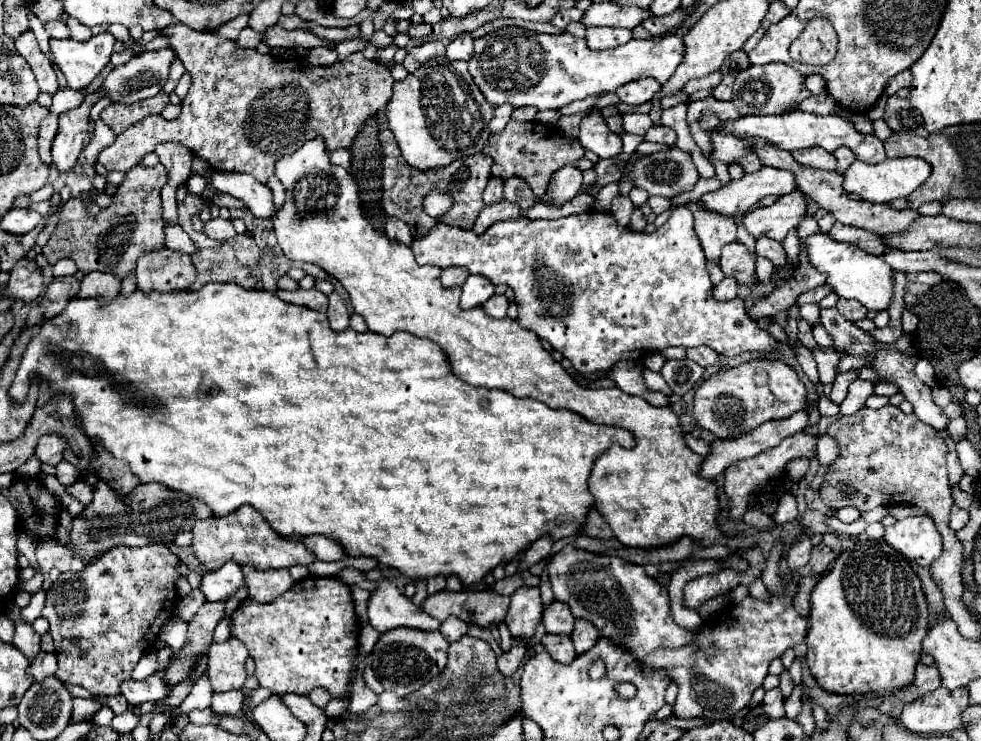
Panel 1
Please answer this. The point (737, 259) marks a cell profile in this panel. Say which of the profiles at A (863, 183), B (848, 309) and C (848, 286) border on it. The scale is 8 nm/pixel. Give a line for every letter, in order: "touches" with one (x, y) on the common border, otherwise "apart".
A: apart
B: apart
C: apart

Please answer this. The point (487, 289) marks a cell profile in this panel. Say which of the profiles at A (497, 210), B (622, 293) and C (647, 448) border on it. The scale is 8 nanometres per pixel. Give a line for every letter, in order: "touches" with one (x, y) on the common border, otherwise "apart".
A: apart
B: touches (484, 276)
C: touches (466, 308)

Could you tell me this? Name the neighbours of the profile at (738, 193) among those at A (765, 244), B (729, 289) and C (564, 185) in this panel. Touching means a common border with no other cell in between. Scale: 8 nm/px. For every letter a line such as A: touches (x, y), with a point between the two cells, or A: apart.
A: apart
B: apart
C: apart

